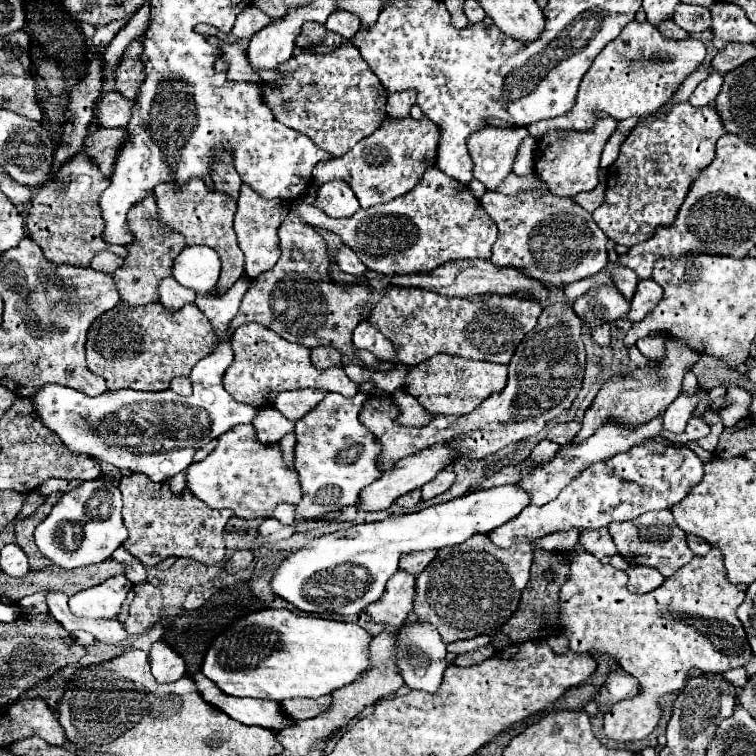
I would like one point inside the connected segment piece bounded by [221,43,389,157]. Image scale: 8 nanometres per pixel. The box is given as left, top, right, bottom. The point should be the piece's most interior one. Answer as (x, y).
(336, 100)

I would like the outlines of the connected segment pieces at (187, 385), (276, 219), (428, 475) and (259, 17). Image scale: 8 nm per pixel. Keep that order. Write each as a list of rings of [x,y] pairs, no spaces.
[[[177,377],[171,381],[169,388],[179,395],[189,395],[191,393],[191,381],[187,377]]]
[[[247,183],[241,185],[239,199],[237,199],[237,213],[235,213],[235,233],[239,237],[239,247],[245,253],[245,273],[247,277],[257,277],[269,271],[279,259],[279,235],[277,229],[289,213],[289,203],[263,199],[257,191],[253,191]]]
[[[433,445],[421,453],[415,453],[415,455],[409,455],[401,461],[397,461],[397,465],[389,471],[385,471],[377,481],[373,481],[371,485],[367,485],[365,489],[361,489],[359,493],[359,503],[357,507],[363,509],[363,511],[383,511],[383,509],[389,509],[397,497],[413,491],[413,489],[421,489],[427,481],[431,481],[441,469],[447,469],[451,467],[449,461],[455,459],[455,453],[449,445]]]
[[[247,7],[243,13],[237,15],[237,21],[235,21],[235,27],[233,27],[233,35],[237,39],[249,39],[253,37],[253,33],[257,33],[259,29],[263,29],[265,25],[269,25],[271,17],[265,15],[259,7]]]

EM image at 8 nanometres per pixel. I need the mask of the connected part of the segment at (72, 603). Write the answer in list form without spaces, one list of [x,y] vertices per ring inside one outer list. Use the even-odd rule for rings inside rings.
[[[115,575],[101,585],[69,597],[69,608],[74,615],[81,617],[95,615],[95,619],[115,619],[131,585],[133,583],[125,575]]]

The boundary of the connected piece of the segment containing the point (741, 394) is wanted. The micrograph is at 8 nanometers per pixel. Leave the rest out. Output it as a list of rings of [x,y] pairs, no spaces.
[[[729,385],[729,391],[727,391],[727,401],[729,405],[719,411],[721,415],[721,421],[725,427],[729,425],[735,425],[737,421],[741,421],[743,417],[749,415],[749,403],[751,403],[751,393],[739,385]]]

